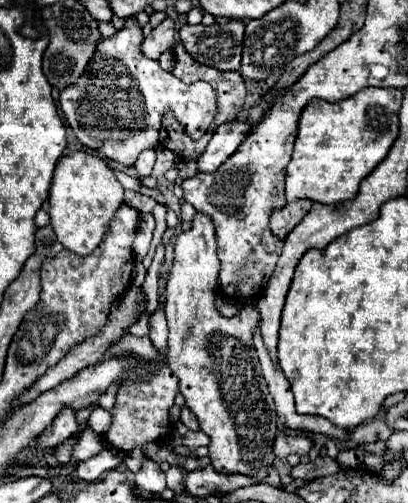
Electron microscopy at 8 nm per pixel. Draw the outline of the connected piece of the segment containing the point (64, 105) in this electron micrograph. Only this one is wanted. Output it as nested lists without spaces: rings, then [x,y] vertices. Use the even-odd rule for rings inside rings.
[[[127,18],[123,30],[99,42],[99,50],[95,58],[91,58],[87,74],[83,74],[75,86],[63,90],[59,98],[61,110],[77,140],[99,156],[123,166],[133,166],[143,150],[159,144],[159,128],[165,112],[173,112],[191,140],[203,138],[217,114],[217,92],[207,82],[181,82],[171,72],[165,72],[157,60],[147,60],[141,52],[141,42],[141,26],[135,18]]]

